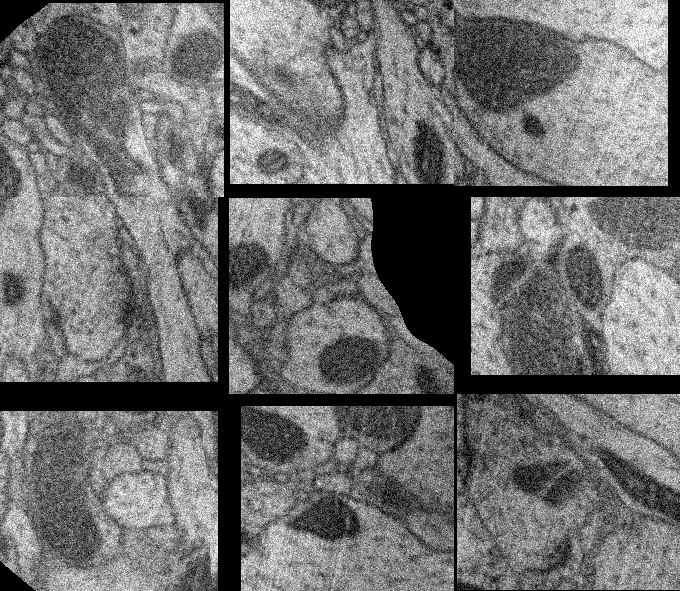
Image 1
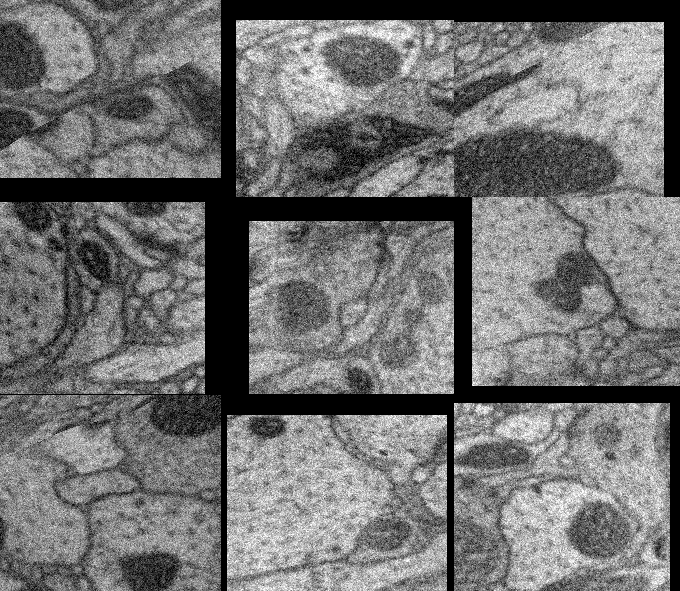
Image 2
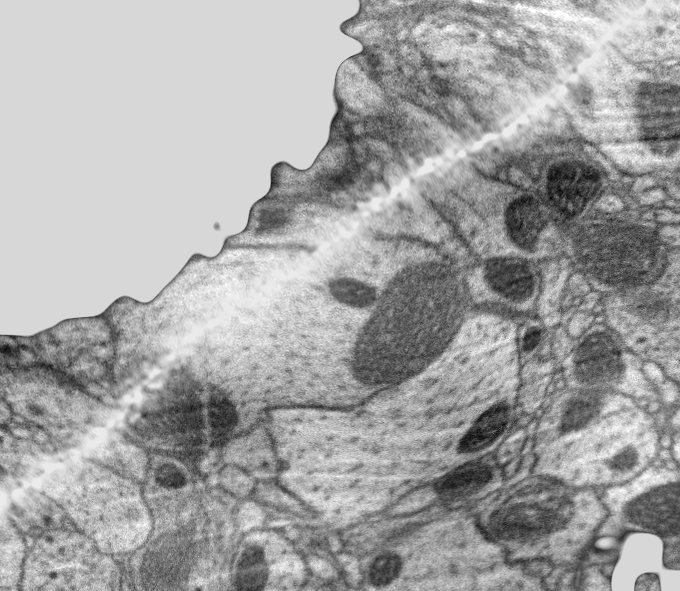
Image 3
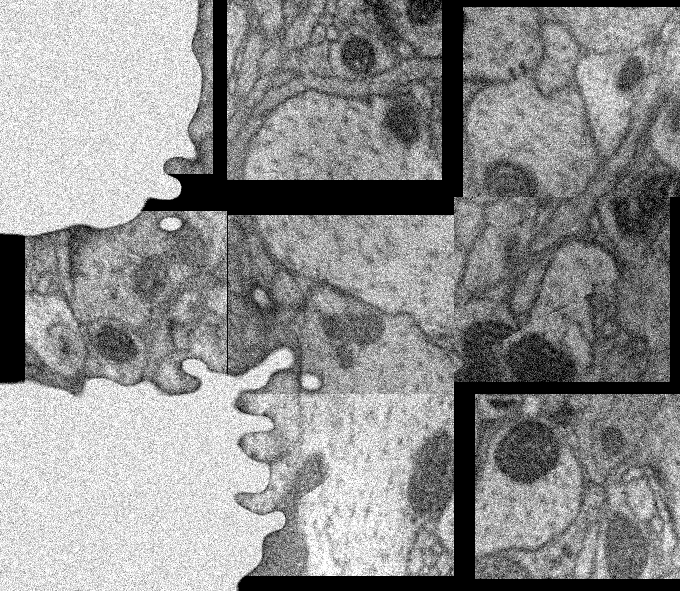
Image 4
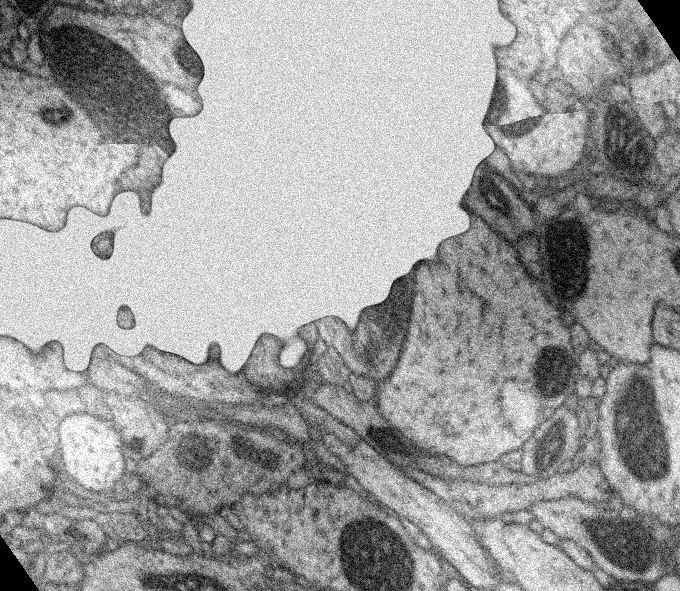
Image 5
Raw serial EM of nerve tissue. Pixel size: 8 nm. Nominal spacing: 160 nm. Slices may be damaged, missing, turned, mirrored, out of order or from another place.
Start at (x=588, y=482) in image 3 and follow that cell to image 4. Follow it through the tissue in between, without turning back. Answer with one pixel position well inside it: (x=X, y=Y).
(x=472, y=19)

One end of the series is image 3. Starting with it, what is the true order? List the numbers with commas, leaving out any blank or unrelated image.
3, 1, 5, 2, 4

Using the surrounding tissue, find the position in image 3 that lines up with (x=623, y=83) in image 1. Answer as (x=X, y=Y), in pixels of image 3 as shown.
(x=287, y=379)

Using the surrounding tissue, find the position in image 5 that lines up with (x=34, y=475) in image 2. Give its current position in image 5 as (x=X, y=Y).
(x=637, y=289)

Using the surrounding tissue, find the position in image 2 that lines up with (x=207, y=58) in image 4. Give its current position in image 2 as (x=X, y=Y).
(x=348, y=50)

